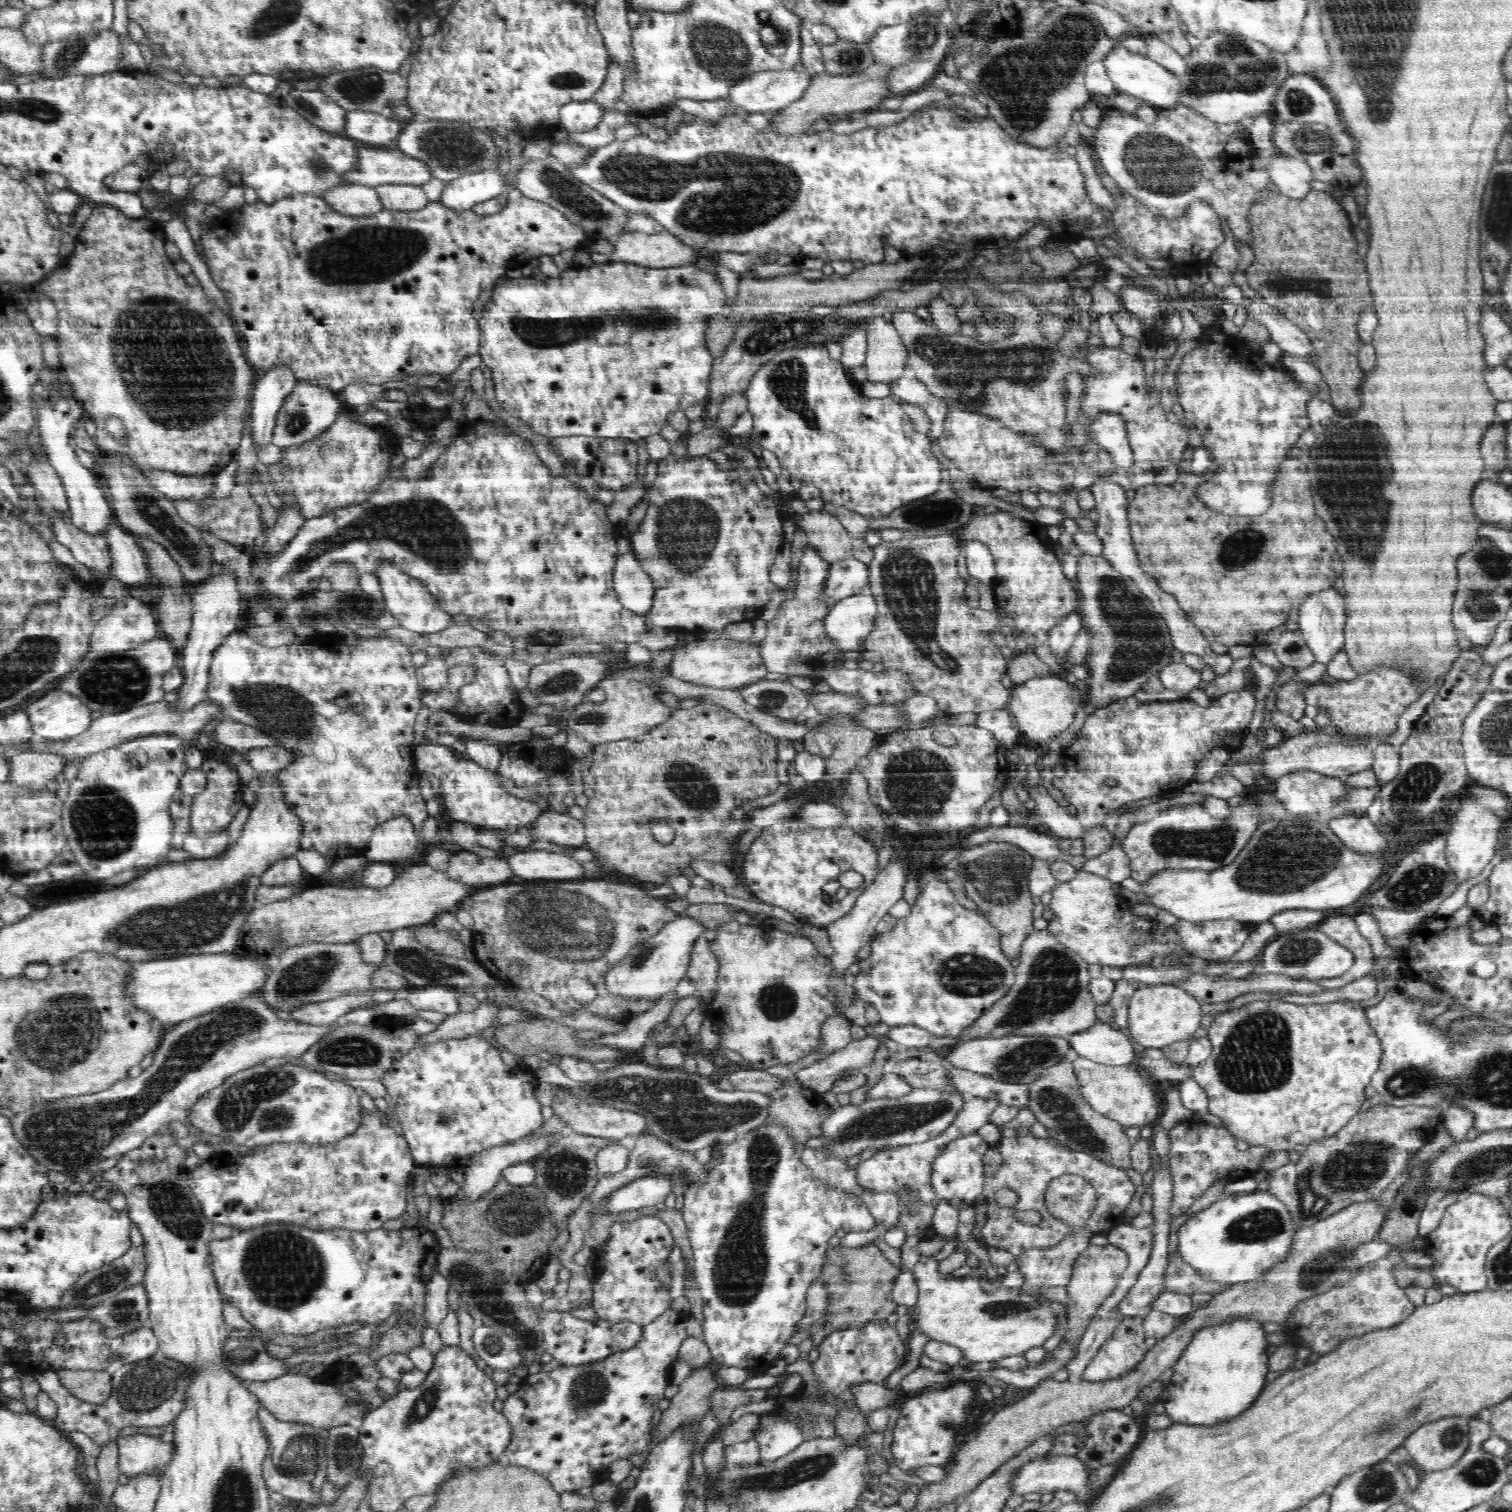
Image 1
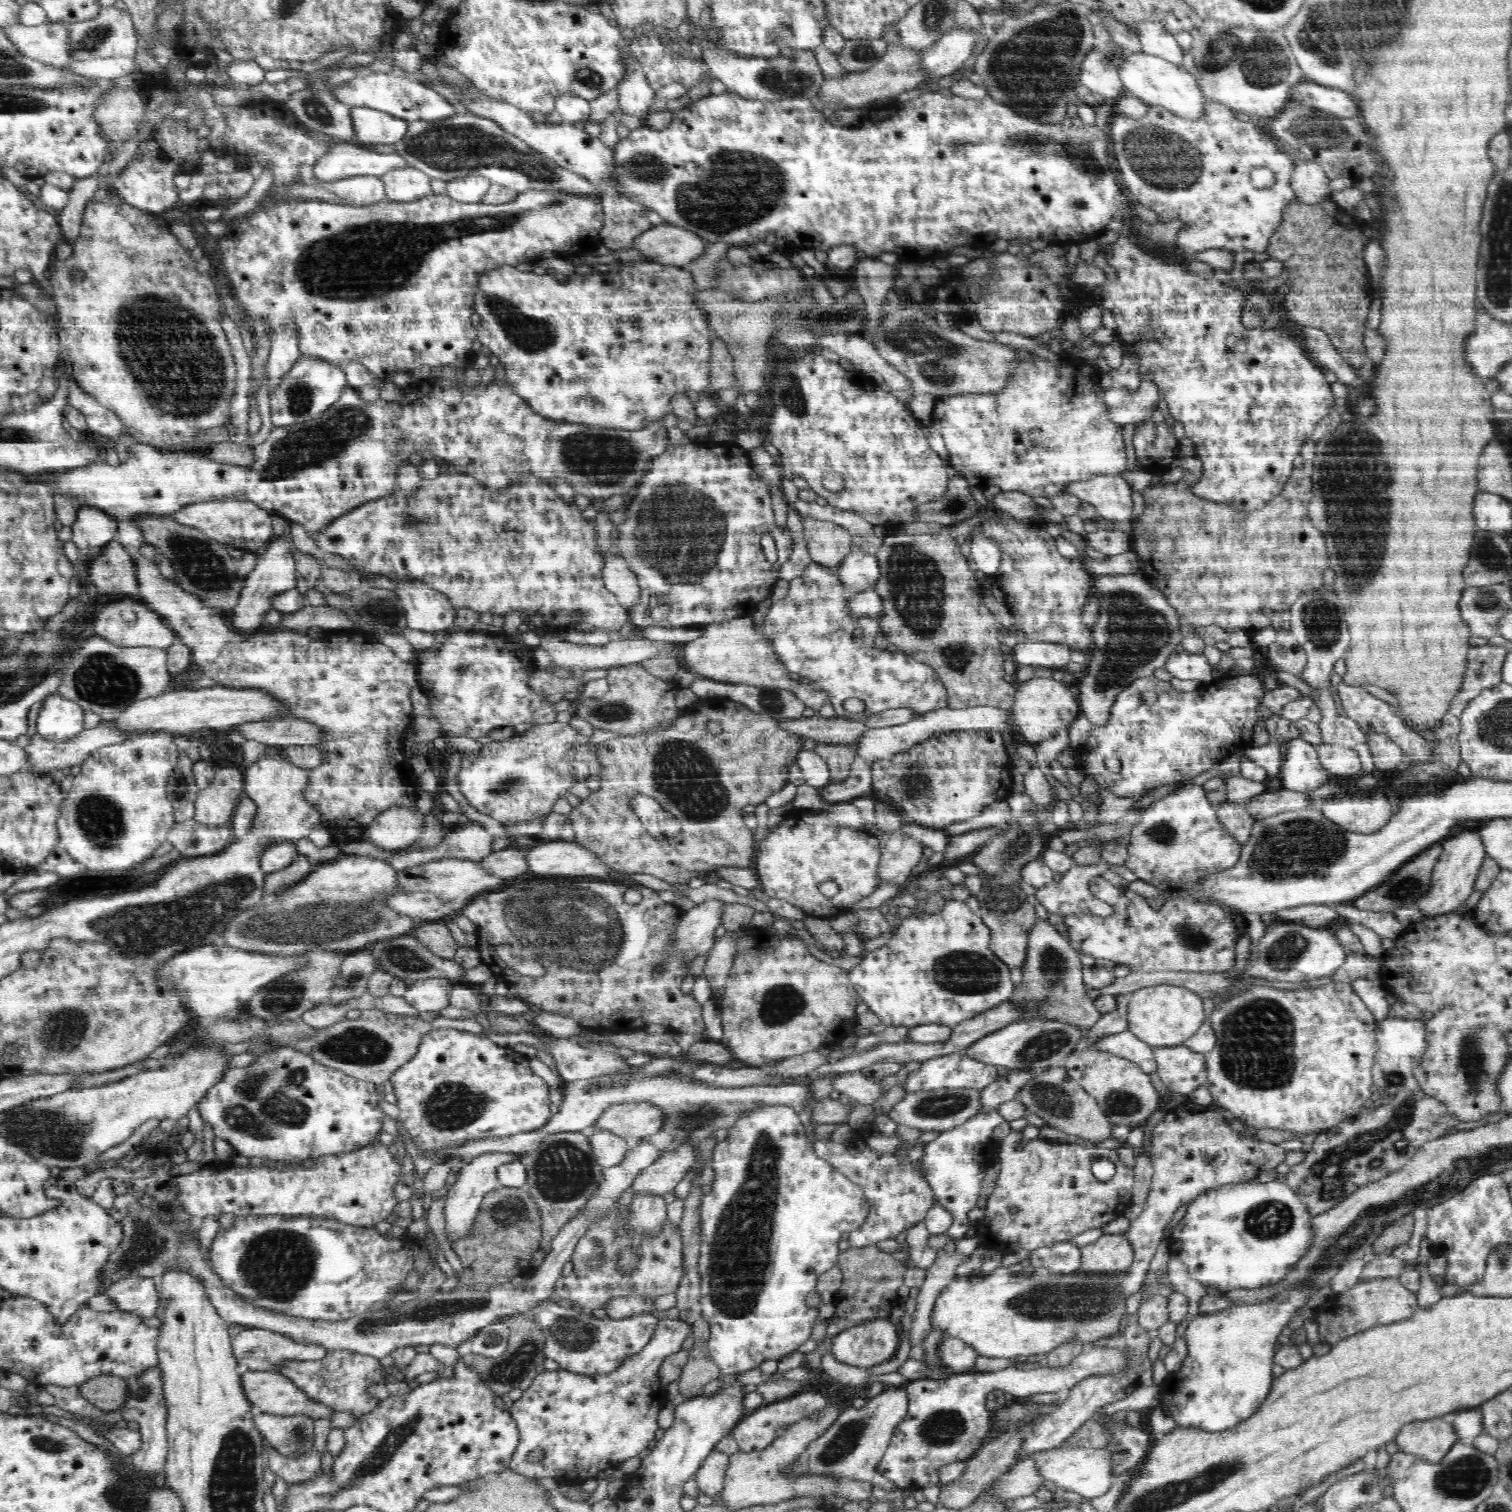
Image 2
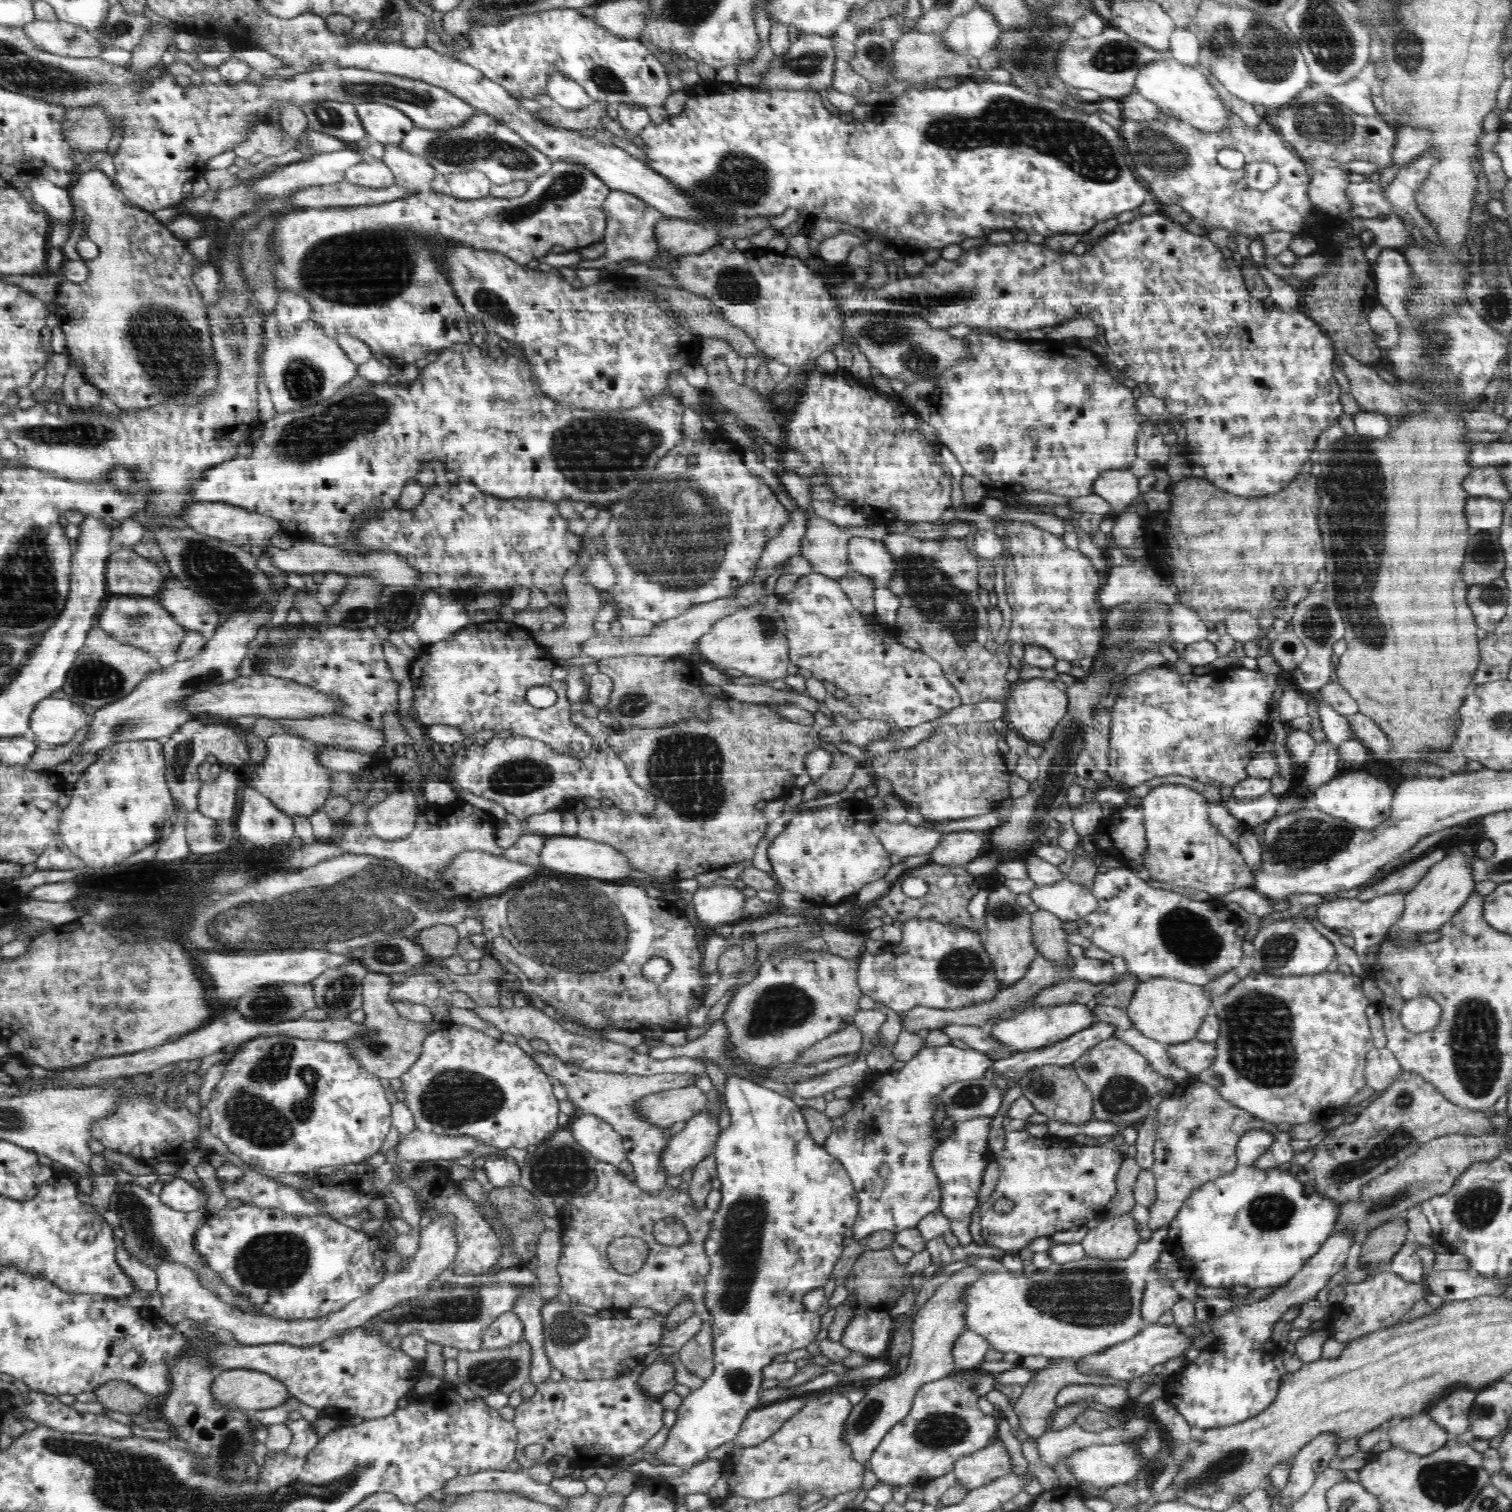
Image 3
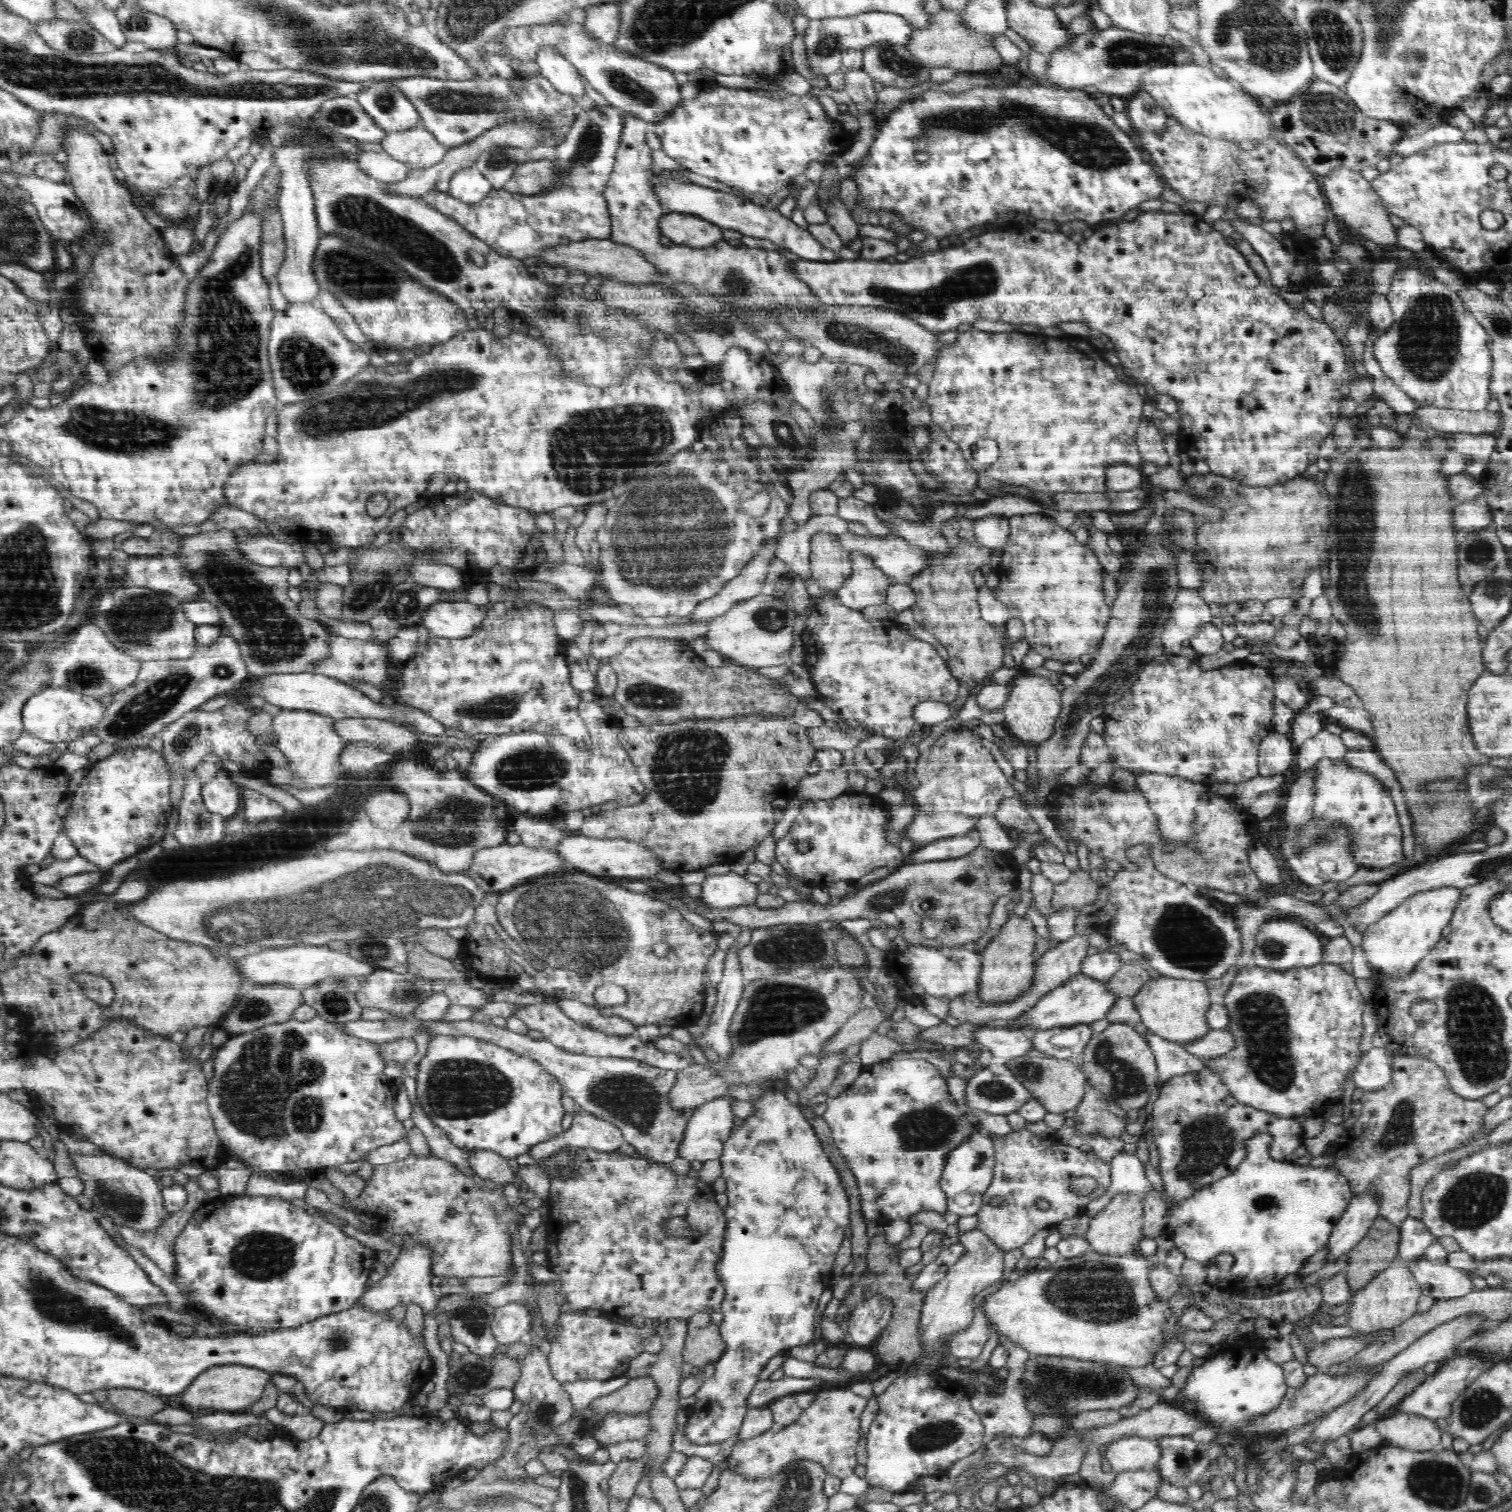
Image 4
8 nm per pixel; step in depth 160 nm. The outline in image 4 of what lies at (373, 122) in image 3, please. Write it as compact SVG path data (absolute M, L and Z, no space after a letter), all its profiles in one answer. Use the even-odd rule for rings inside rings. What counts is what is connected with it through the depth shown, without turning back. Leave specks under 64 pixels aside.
M391 79L370 81L371 86L355 97L374 122L386 132L408 130L420 121L414 105L392 85Z

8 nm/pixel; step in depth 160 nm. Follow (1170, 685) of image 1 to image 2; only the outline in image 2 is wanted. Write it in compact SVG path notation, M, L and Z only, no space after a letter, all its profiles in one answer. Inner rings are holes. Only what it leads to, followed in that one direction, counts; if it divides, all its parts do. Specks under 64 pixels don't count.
M1187 651L1175 653L1166 660L1164 667L1170 676L1180 680L1198 680L1203 685L1213 679L1212 665L1204 654L1196 655Z

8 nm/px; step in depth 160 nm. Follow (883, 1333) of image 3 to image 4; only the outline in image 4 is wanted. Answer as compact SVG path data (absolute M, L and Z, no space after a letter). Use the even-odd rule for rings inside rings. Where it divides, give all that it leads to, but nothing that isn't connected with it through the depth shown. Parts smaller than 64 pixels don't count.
M872 1296L856 1306L847 1322L848 1342L852 1346L871 1349L880 1332L888 1326L893 1302L885 1296Z

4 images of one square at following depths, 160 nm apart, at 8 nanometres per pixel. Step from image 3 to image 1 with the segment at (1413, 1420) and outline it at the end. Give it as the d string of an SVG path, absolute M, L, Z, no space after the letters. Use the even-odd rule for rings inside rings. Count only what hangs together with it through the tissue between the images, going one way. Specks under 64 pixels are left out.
M1449 1416L1422 1424L1418 1430L1414 1430L1404 1440L1403 1446L1413 1458L1416 1468L1422 1472L1437 1472L1457 1464L1461 1460L1462 1454L1470 1446L1470 1427L1468 1427L1470 1419L1471 1417Z

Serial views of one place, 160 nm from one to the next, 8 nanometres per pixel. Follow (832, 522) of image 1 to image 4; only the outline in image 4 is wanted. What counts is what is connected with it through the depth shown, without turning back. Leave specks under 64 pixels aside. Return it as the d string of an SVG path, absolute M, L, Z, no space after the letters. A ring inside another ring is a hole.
M818 532L812 536L812 552L809 558L811 577L818 582L820 588L837 592L852 574L850 556L851 553L839 544L838 538L826 532Z

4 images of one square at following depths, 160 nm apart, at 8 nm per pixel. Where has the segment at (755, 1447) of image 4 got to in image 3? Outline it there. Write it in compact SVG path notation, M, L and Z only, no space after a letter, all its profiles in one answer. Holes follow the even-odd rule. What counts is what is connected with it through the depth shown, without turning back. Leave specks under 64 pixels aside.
M824 1394L812 1397L808 1404L789 1418L764 1442L736 1448L732 1453L730 1493L754 1501L786 1495L795 1489L836 1497L863 1486L865 1467L854 1461L844 1440L844 1425L852 1404L846 1396Z

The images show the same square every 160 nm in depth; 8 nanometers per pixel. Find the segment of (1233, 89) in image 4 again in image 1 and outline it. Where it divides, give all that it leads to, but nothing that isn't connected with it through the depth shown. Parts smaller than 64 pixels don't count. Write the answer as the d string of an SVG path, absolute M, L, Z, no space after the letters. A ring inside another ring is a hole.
M1121 44L1117 46L1103 59L1106 73L1110 77L1111 82L1118 92L1122 92L1136 98L1142 98L1150 104L1156 106L1170 106L1178 105L1178 98L1182 94L1182 87L1178 83L1176 74L1164 68L1164 66L1152 61L1147 55L1140 55L1129 52Z

